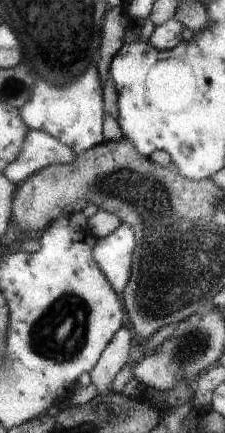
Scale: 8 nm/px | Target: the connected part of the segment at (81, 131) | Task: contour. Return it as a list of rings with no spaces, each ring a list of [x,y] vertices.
[[[89,66],[81,76],[65,84],[51,84],[45,78],[39,78],[39,88],[26,106],[20,108],[23,120],[30,130],[43,131],[68,144],[77,154],[84,153],[103,140],[104,86],[100,79],[98,66]]]

